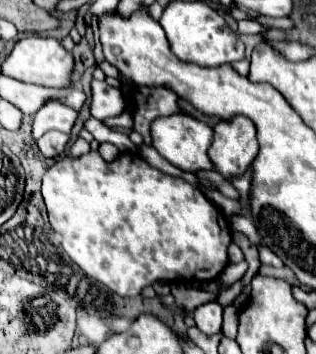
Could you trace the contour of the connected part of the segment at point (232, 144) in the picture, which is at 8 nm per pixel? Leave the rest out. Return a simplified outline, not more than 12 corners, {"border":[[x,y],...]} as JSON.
{"border":[[244,115],[216,123],[208,155],[222,177],[246,173],[258,155]]}

